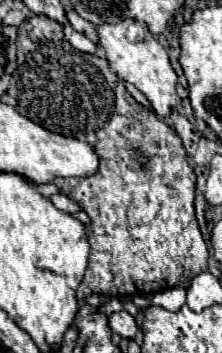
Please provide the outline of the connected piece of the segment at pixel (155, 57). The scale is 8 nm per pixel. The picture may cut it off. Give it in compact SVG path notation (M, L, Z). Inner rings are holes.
M125 19L121 23L103 23L97 27L99 45L105 49L107 61L119 79L133 83L153 105L155 113L167 117L171 109L177 105L177 73L169 63L169 55L165 47L151 35L151 31L143 23L135 23Z

